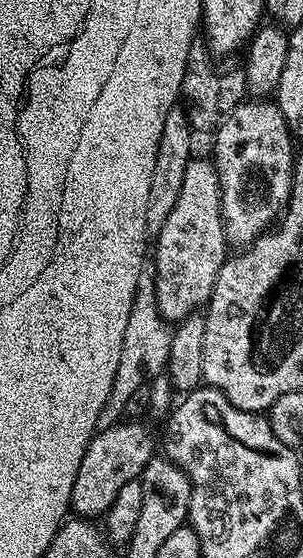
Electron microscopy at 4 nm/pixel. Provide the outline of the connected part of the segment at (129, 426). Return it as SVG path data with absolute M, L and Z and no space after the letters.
M121 421L115 427L108 427L102 431L97 431L94 434L93 440L87 445L87 449L83 453L83 461L79 465L79 473L75 477L75 489L71 493L71 507L80 518L90 521L96 520L104 516L109 506L115 501L116 494L123 485L127 484L132 479L140 476L149 460L154 458L153 451L153 435L144 427L144 422L141 421Z

